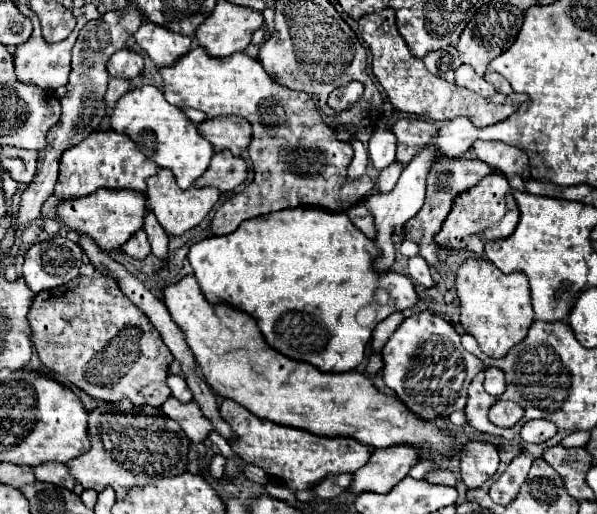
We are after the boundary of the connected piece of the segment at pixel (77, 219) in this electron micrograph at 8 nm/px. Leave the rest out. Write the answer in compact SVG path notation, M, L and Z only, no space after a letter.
M97 190L83 198L73 198L57 204L57 218L69 232L77 232L81 236L89 236L101 250L117 250L121 248L141 226L147 202L145 194L131 190Z

